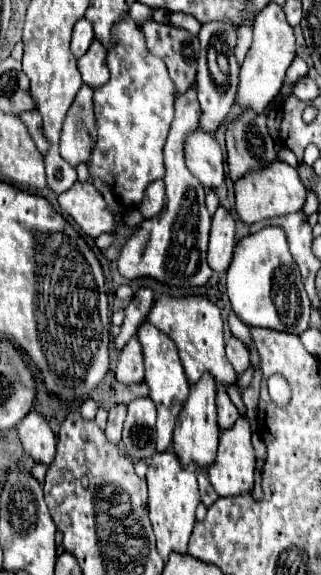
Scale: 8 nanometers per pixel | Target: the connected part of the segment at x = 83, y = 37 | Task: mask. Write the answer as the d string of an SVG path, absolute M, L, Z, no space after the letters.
M86 18L78 20L72 30L72 40L70 40L72 54L76 58L80 58L88 50L88 46L92 44L92 40L94 40L94 32L92 32L92 26L88 24L88 20Z

